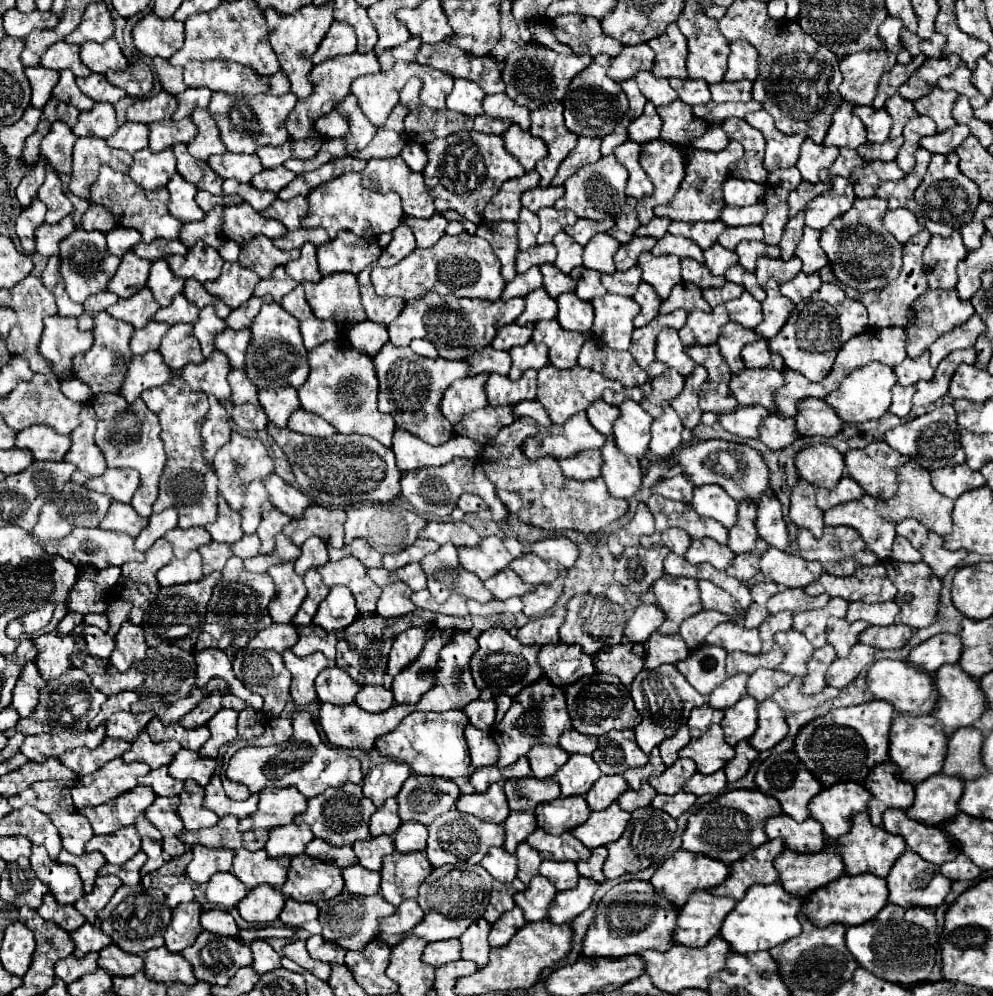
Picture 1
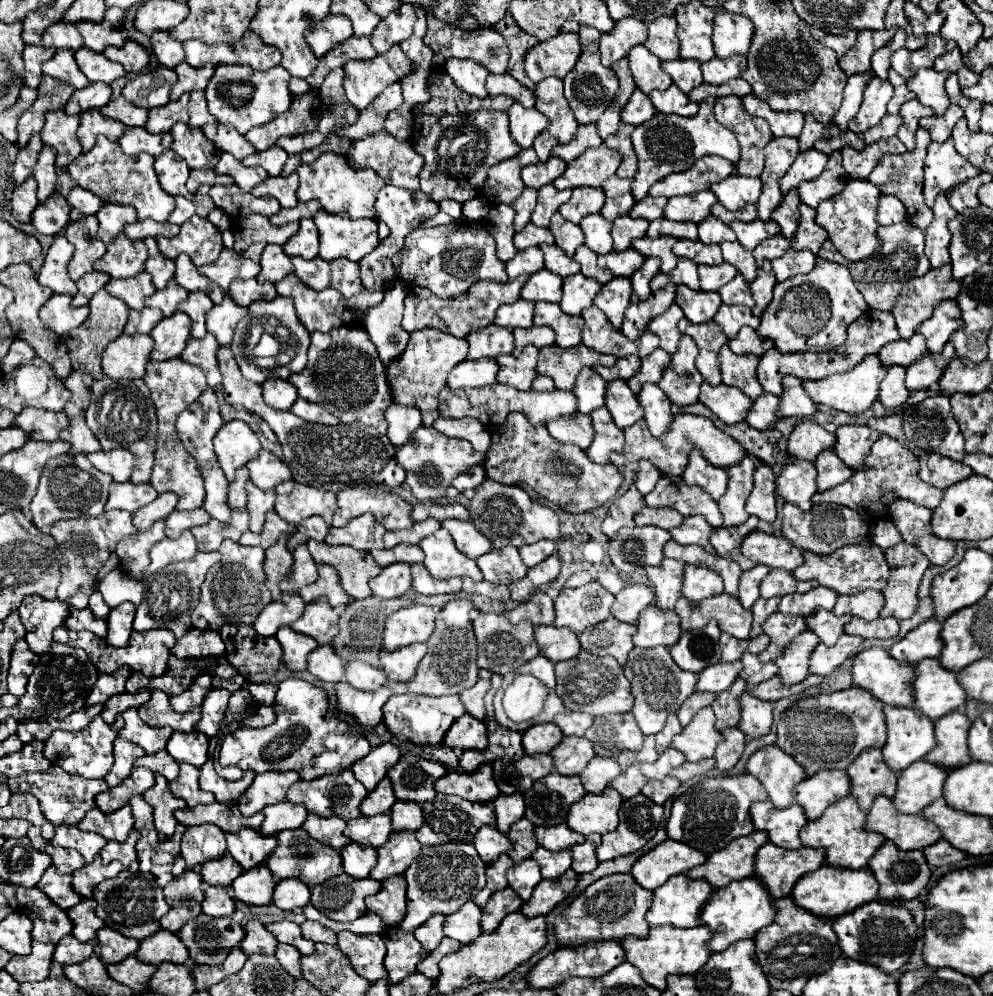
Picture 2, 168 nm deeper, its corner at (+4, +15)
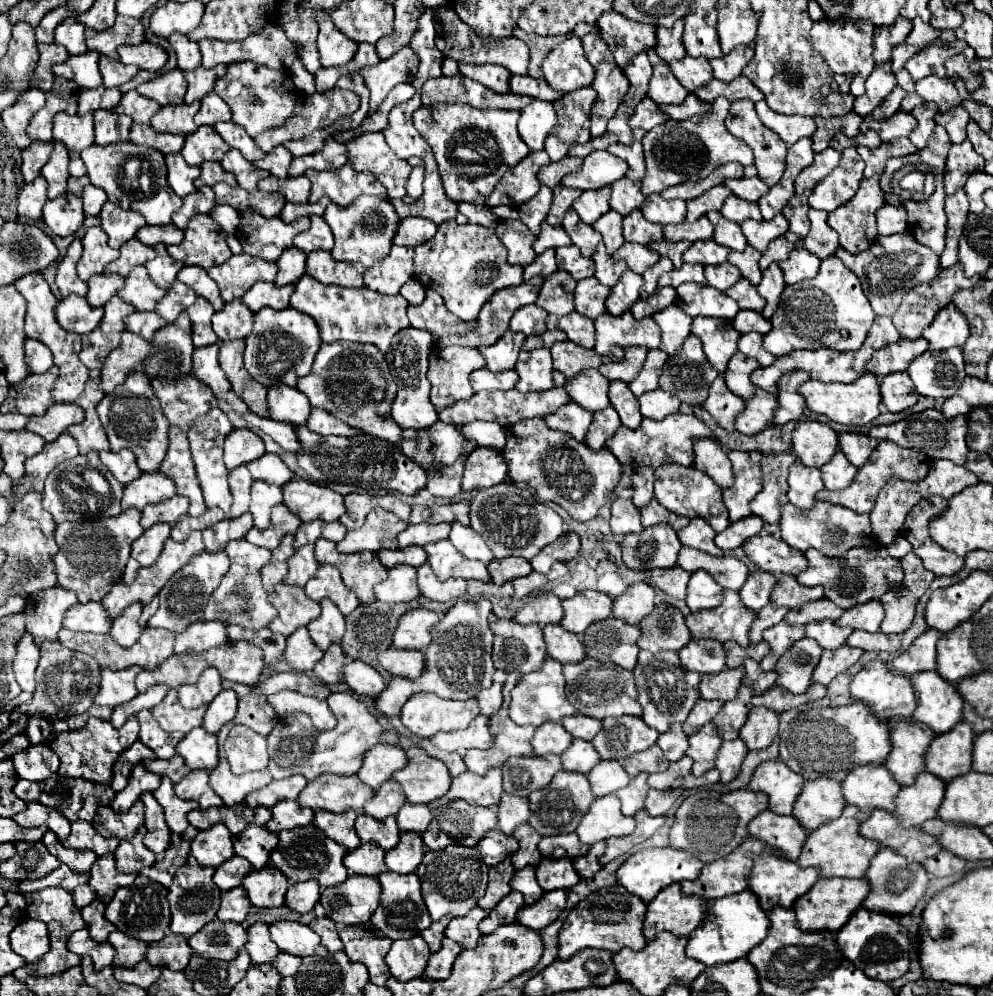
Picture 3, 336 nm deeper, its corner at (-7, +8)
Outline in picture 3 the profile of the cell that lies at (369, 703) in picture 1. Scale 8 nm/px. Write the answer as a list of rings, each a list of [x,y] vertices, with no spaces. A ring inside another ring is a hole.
[[[349,661],[345,665],[345,677],[343,681],[357,693],[357,695],[369,695],[375,697],[385,689],[385,681],[377,669],[373,669],[367,663]]]

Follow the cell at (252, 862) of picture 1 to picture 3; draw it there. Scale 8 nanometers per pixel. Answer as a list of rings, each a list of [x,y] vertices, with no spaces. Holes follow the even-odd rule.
[[[245,827],[233,835],[233,847],[239,857],[245,857],[253,869],[263,869],[269,863],[271,853],[277,849],[279,837],[265,827]]]

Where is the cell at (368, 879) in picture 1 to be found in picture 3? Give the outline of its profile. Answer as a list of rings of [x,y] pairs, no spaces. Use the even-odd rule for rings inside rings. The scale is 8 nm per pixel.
[[[363,843],[355,851],[349,851],[343,859],[343,865],[347,867],[347,871],[363,877],[377,877],[387,871],[385,851],[381,847],[375,847],[373,843]]]

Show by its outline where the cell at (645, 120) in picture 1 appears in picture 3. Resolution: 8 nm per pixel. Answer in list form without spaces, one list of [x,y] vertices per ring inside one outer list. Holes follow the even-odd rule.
[[[645,97],[639,105],[637,105],[637,109],[635,109],[635,113],[631,115],[631,119],[629,119],[629,125],[635,129],[635,127],[641,127],[641,129],[645,129],[645,131],[649,131],[649,129],[653,129],[655,125],[661,125],[661,123],[665,123],[669,117],[657,107],[657,103],[653,101],[653,99],[649,99],[649,97]]]

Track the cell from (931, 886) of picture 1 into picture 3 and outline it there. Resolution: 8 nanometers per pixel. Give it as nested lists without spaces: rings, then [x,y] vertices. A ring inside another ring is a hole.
[[[889,847],[881,849],[871,859],[871,865],[869,865],[865,877],[871,883],[871,891],[869,891],[867,899],[863,901],[863,907],[869,909],[869,911],[883,911],[887,915],[907,915],[907,913],[911,913],[911,909],[917,905],[917,901],[925,895],[925,889],[927,889],[927,883],[929,883],[929,875],[927,875],[927,871],[921,863],[915,863],[915,867],[911,869],[911,863]]]

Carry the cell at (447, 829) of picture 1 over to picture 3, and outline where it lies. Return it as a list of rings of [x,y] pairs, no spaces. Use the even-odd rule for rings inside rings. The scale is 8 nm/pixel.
[[[451,801],[447,805],[433,807],[433,819],[429,823],[429,829],[421,837],[431,851],[443,849],[451,843],[475,847],[479,839],[495,827],[495,809],[473,807],[463,801]]]

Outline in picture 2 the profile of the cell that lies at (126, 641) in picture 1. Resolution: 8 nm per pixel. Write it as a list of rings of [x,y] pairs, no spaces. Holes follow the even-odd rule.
[[[120,604],[110,610],[106,624],[108,624],[108,634],[106,642],[114,648],[124,648],[128,644],[128,638],[132,634],[132,620],[134,620],[136,606],[134,604]]]

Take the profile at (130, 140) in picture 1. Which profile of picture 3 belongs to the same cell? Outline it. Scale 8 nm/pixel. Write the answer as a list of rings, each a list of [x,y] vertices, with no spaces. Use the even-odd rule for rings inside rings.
[[[129,91],[123,95],[121,103],[113,111],[117,115],[129,115],[133,119],[133,123],[147,125],[159,109],[161,109],[159,103],[155,103],[153,99],[145,99],[137,91]]]

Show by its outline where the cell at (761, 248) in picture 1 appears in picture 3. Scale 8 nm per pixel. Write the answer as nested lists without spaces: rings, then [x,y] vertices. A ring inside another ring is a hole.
[[[779,213],[779,215],[775,215],[775,219],[763,221],[763,223],[751,223],[751,219],[743,221],[741,229],[743,229],[743,235],[747,237],[749,245],[755,247],[757,251],[765,253],[773,239],[777,239],[777,237],[781,237],[781,235],[785,235],[789,231],[789,223]]]

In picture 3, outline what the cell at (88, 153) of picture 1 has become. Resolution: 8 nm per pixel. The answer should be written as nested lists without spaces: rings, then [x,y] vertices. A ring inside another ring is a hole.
[[[95,111],[95,143],[111,145],[119,141],[129,141],[131,119],[127,115],[115,115],[113,111]]]

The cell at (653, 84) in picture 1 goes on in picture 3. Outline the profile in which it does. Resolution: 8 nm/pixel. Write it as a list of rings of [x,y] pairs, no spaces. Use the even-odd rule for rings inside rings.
[[[655,49],[645,51],[651,65],[653,65],[653,77],[649,81],[649,97],[655,99],[655,103],[683,103],[687,91],[683,91],[683,85],[675,79],[669,65],[659,59]]]

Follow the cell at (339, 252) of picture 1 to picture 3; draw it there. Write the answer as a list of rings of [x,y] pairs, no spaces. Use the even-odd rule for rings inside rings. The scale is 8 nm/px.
[[[371,197],[357,199],[355,203],[351,203],[351,207],[345,209],[329,203],[323,219],[327,221],[327,225],[335,235],[335,247],[331,249],[333,259],[361,263],[363,267],[373,267],[377,261],[383,261],[387,257],[399,223],[395,209],[387,199],[371,199]]]

